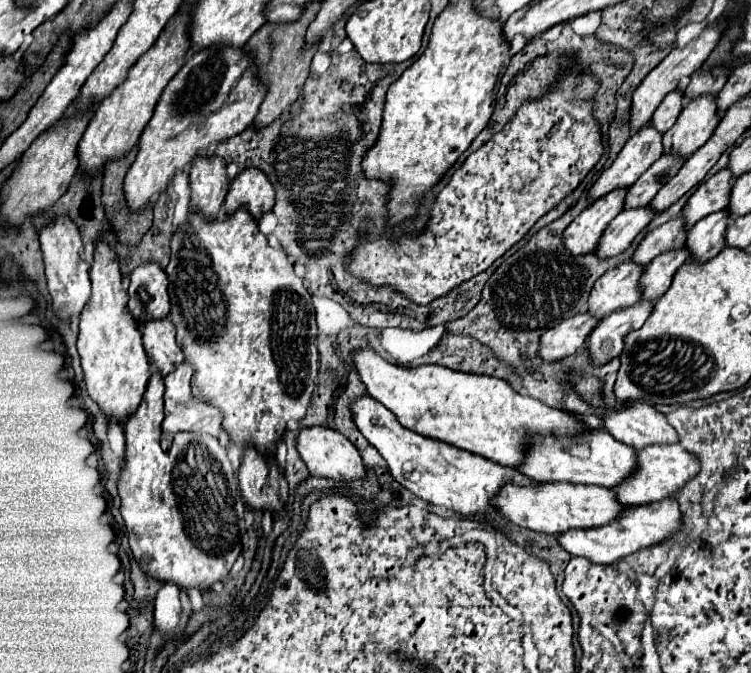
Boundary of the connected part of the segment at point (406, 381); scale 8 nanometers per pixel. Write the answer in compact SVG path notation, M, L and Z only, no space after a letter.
M370 347L352 351L352 359L368 395L388 407L404 427L504 467L518 467L522 463L528 447L528 435L584 433L584 423L576 417L522 395L496 377L462 373L432 363L400 367L384 361Z

